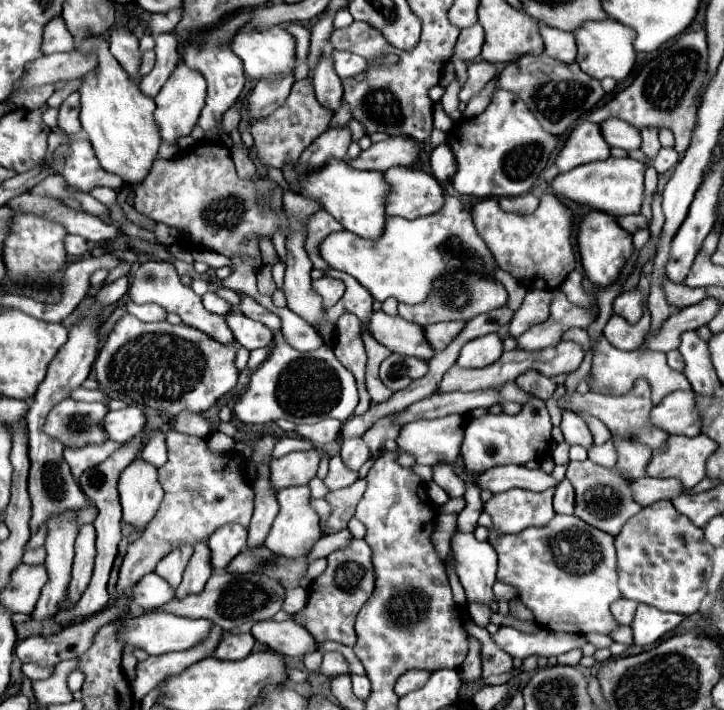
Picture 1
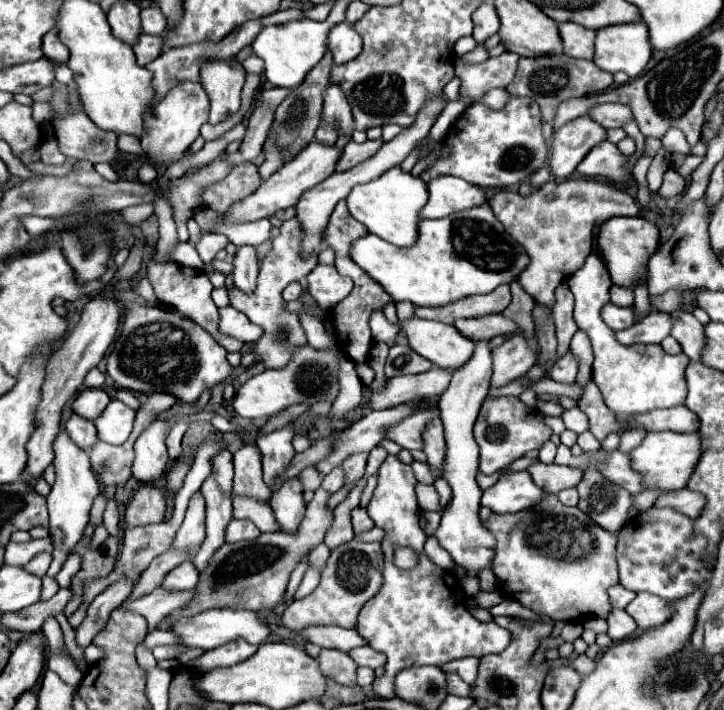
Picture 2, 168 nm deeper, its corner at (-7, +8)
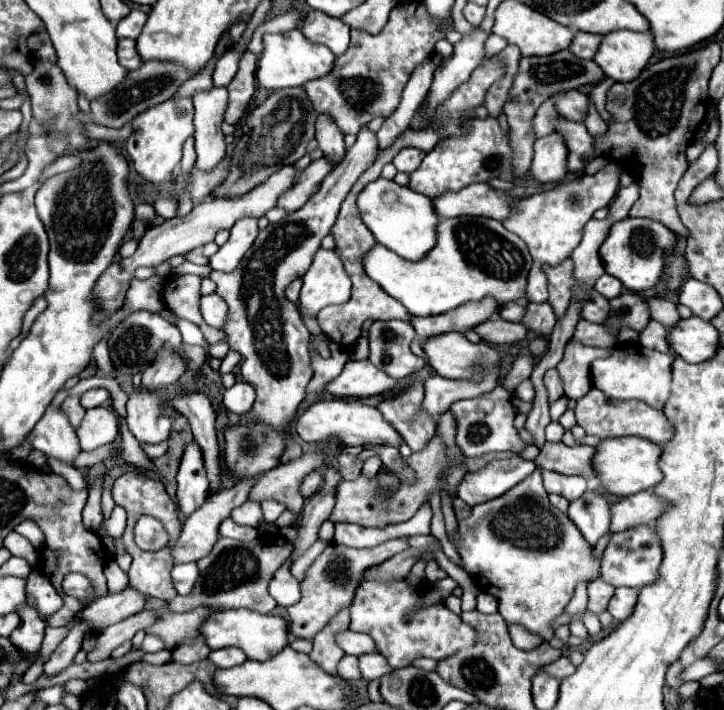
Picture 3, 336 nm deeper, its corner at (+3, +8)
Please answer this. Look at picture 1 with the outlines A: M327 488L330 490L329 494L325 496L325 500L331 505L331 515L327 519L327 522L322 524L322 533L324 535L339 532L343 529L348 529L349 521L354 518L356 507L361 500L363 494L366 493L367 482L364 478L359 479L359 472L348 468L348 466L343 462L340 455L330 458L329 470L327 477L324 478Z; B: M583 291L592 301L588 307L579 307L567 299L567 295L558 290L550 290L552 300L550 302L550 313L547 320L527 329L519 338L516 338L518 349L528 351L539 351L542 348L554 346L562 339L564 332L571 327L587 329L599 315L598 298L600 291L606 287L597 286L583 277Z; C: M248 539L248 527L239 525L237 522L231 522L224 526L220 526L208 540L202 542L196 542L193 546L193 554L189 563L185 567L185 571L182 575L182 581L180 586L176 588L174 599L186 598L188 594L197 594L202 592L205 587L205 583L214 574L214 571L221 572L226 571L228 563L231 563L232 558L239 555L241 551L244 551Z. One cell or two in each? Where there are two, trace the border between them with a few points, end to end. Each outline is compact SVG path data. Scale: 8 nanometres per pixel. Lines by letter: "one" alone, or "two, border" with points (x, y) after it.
A: two, border (358, 479), (345, 487), (339, 487), (330, 491)
B: one
C: two, border (207, 540), (209, 563), (213, 571)

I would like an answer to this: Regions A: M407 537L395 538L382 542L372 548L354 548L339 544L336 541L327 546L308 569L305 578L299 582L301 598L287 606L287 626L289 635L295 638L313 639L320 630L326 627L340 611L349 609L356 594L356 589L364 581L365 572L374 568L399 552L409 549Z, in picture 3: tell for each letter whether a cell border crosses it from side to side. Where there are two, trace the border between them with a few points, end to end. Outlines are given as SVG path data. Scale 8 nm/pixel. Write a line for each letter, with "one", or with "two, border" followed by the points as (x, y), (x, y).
A: one

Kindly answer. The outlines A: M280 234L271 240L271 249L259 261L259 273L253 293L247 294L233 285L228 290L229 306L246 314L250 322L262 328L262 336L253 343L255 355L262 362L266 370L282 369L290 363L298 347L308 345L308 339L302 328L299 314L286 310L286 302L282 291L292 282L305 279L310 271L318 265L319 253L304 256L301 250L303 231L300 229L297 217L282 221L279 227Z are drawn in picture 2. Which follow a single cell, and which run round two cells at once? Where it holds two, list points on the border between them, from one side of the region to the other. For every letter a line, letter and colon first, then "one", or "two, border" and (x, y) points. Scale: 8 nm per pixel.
A: one

